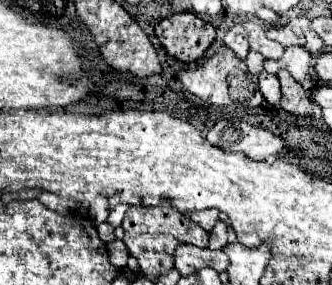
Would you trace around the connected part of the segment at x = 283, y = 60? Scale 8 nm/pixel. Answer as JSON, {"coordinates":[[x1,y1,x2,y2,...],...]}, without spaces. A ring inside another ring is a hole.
{"coordinates":[[287,47,279,59,267,59,265,69,269,73,277,73,279,69,287,69,291,73,291,77,295,77,301,83,309,75,311,59,313,59,313,55,305,47]]}

